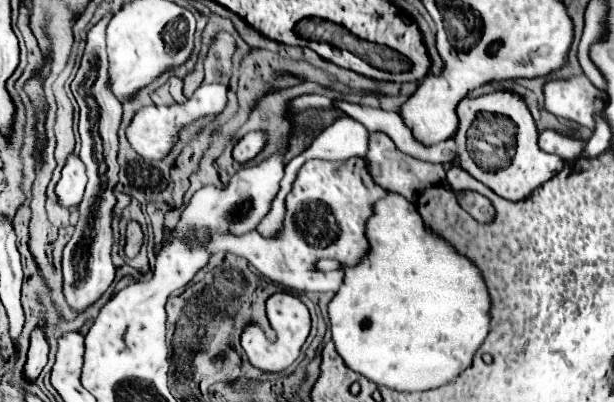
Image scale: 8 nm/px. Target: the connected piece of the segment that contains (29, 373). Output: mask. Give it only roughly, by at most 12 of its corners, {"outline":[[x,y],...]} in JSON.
{"outline":[[35,329],[27,363],[25,381],[37,381],[47,365],[49,345],[43,331]]}

